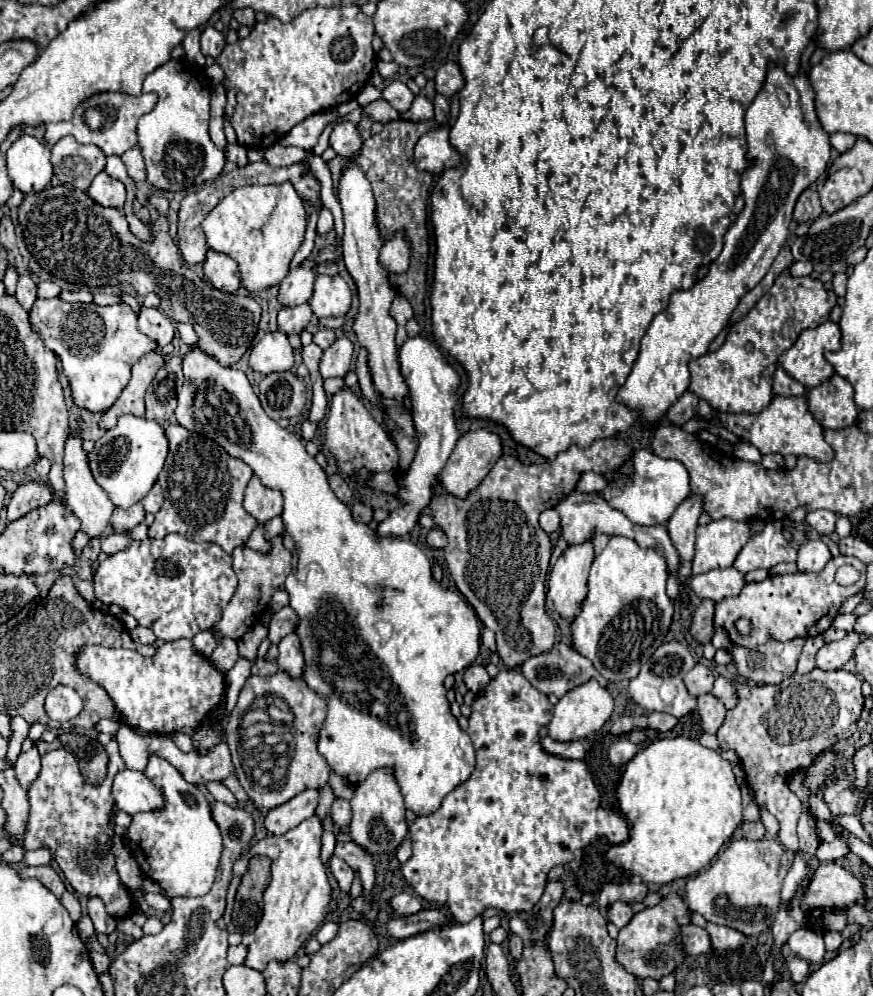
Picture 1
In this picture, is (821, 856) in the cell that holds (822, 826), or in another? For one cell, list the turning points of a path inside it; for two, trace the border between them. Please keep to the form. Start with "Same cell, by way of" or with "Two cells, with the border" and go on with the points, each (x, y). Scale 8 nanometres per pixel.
Two cells, with the border (819, 843), (832, 842), (832, 840), (835, 840), (838, 837), (838, 832), (834, 830), (833, 824)

